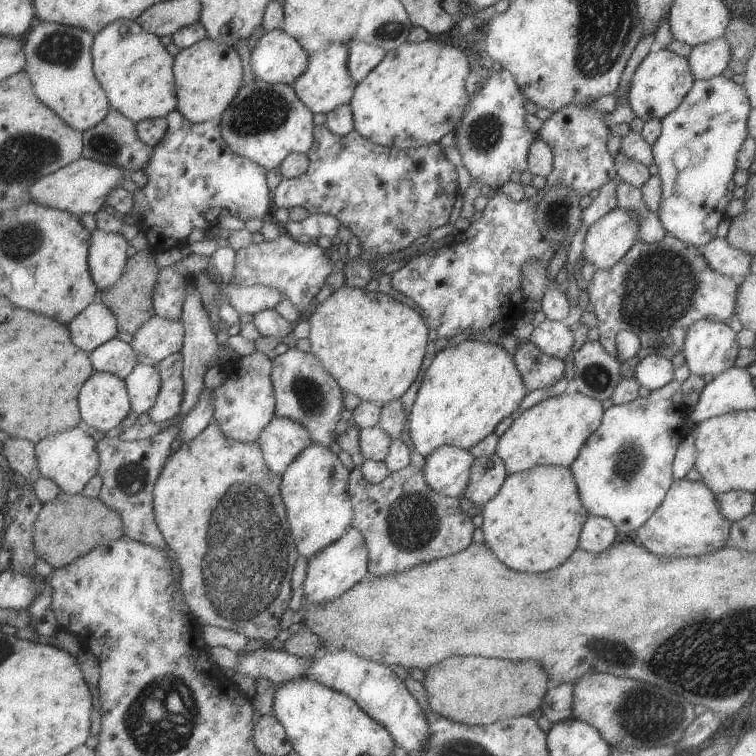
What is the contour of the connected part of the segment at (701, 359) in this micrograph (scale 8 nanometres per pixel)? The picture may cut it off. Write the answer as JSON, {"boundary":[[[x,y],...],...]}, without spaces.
{"boundary":[[[704,318],[692,322],[687,327],[681,350],[690,374],[715,376],[733,367],[739,350],[735,334],[721,321]]]}

